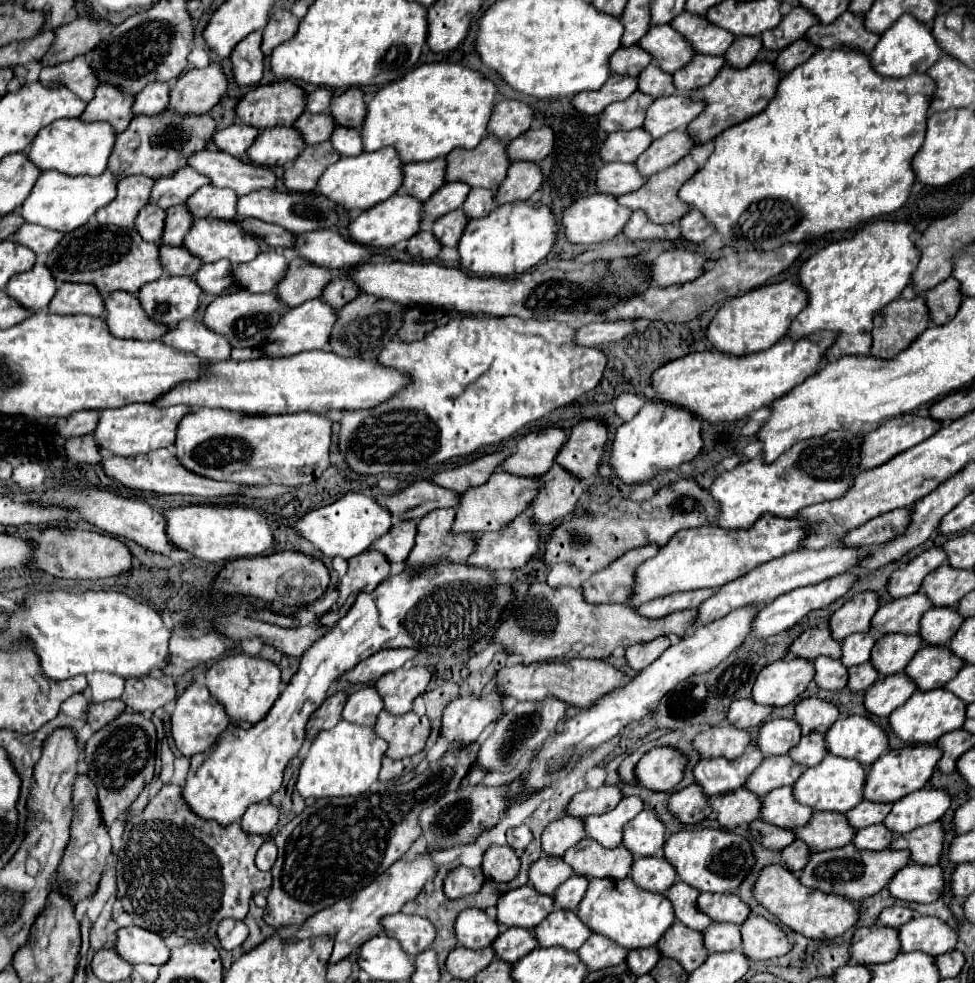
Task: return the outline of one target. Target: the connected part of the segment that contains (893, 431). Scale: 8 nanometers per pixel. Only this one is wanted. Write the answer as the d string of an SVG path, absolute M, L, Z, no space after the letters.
M911 413L887 419L865 435L865 443L861 445L861 467L873 469L887 463L895 455L927 441L939 427L939 421Z

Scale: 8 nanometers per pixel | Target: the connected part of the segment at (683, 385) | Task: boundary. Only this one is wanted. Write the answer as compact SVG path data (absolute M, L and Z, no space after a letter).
M819 331L817 335L801 339L783 337L761 353L739 357L723 351L689 353L681 359L669 361L653 373L653 389L657 391L655 399L687 407L697 417L711 423L745 419L749 413L771 405L775 399L787 395L793 387L813 375L821 365L823 355L835 341L835 331Z

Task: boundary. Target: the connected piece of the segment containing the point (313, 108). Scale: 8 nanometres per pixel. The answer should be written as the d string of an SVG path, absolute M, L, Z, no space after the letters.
M319 87L307 95L307 107L305 109L309 113L329 113L329 101L331 101L331 91L325 87Z

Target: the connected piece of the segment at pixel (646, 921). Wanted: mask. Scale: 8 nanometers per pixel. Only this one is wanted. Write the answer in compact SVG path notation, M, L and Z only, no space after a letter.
M589 879L589 887L585 891L585 897L579 903L577 917L593 931L599 933L613 943L625 947L625 949L643 949L653 947L663 931L675 921L673 907L665 895L641 891L633 885L633 881L621 879Z

